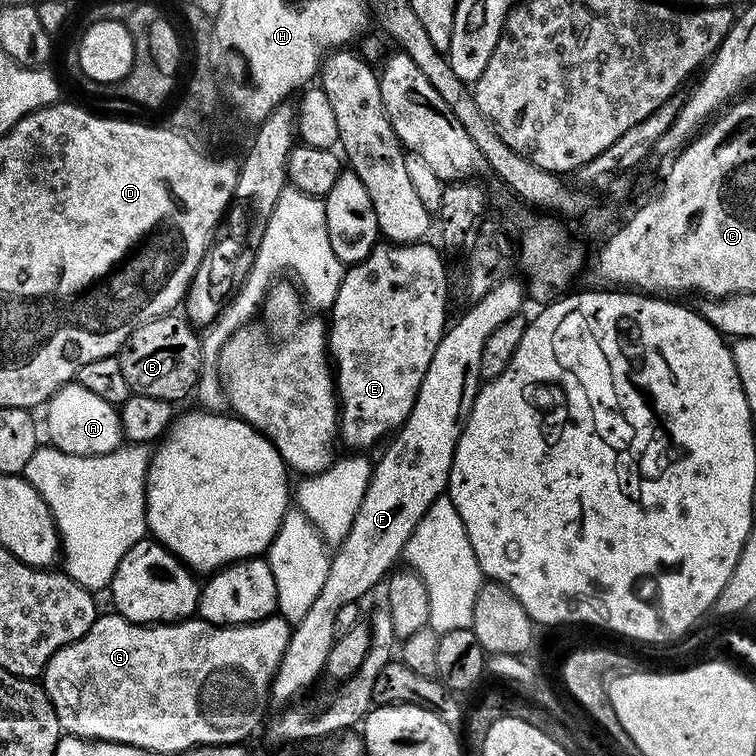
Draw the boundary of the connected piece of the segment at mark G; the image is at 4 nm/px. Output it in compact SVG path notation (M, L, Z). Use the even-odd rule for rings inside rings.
M115 614L97 615L96 621L70 646L62 646L50 658L42 673L42 687L58 714L61 729L69 736L81 736L84 740L109 740L145 748L149 754L156 752L180 752L186 754L191 748L207 748L214 744L244 744L265 723L264 711L270 705L272 680L286 654L286 646L292 637L293 625L283 616L273 614L253 624L211 624L199 618L181 620L178 624L135 624Z

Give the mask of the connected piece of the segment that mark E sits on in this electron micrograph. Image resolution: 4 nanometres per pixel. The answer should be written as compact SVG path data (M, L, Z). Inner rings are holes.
M391 242L377 243L371 254L362 262L351 265L345 271L342 278L342 286L338 286L338 298L334 298L330 309L332 321L327 321L328 330L328 355L334 365L336 378L336 394L340 410L340 434L339 439L349 444L352 450L368 450L371 444L376 444L380 439L391 437L403 424L414 410L414 398L418 398L418 390L422 386L422 378L426 378L426 369L430 366L430 358L434 358L434 350L438 350L438 342L444 337L444 329L449 323L448 316L448 268L444 265L445 253L439 247L428 244L429 242L417 242L414 244L393 244Z

